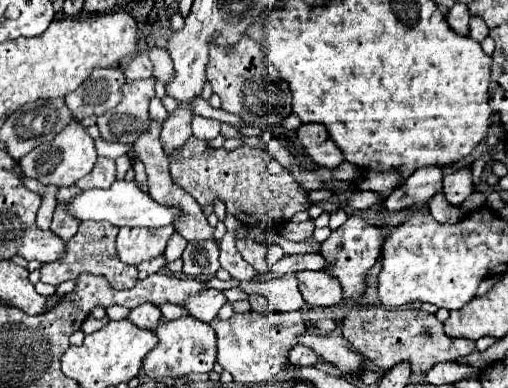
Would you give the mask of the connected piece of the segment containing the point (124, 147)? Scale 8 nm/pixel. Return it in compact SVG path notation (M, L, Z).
M98 138L98 140L94 140L94 142L96 142L96 150L98 150L98 154L104 156L104 158L118 158L118 156L122 156L122 154L130 154L130 152L134 150L134 144L130 146L130 144L106 142L106 140L102 140L102 138Z

